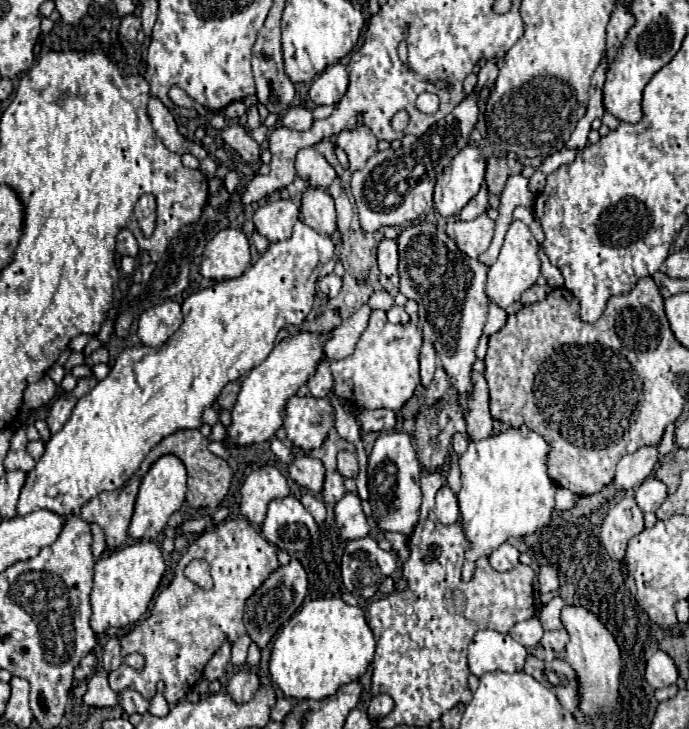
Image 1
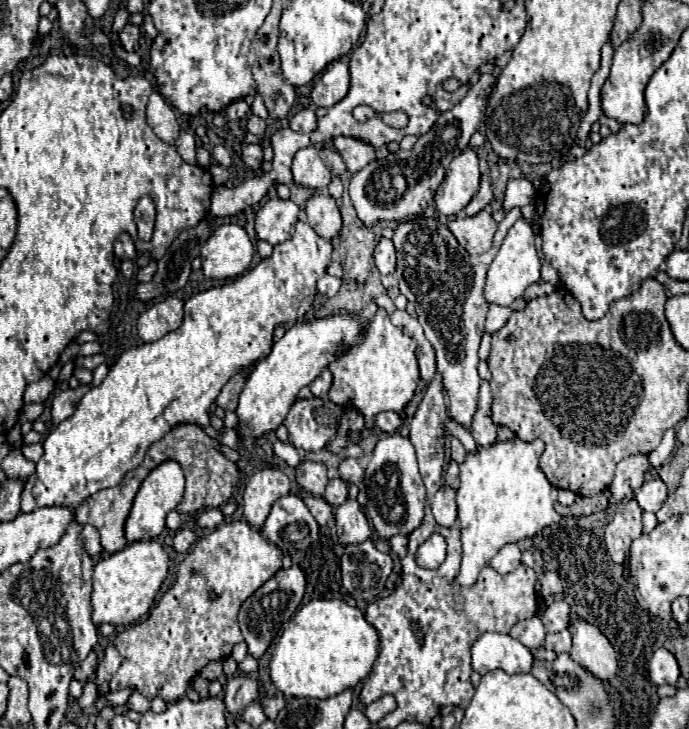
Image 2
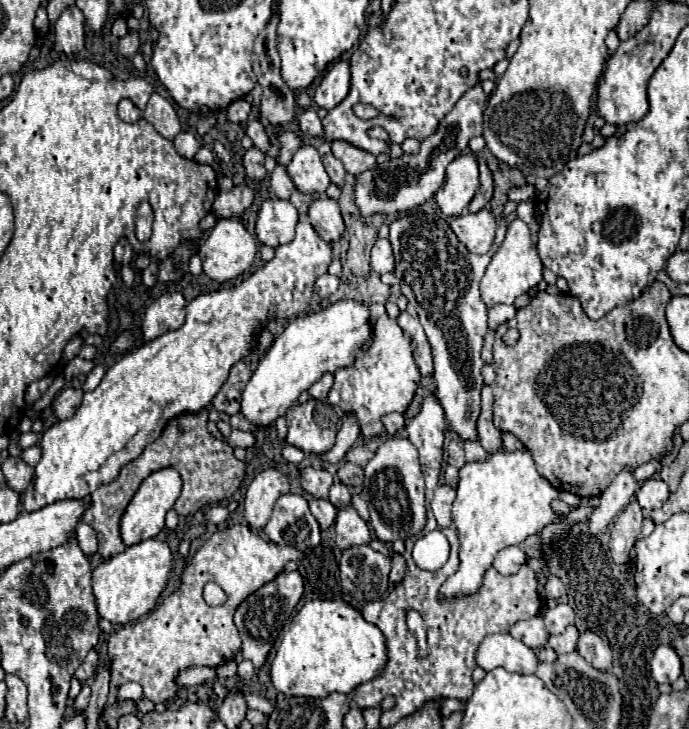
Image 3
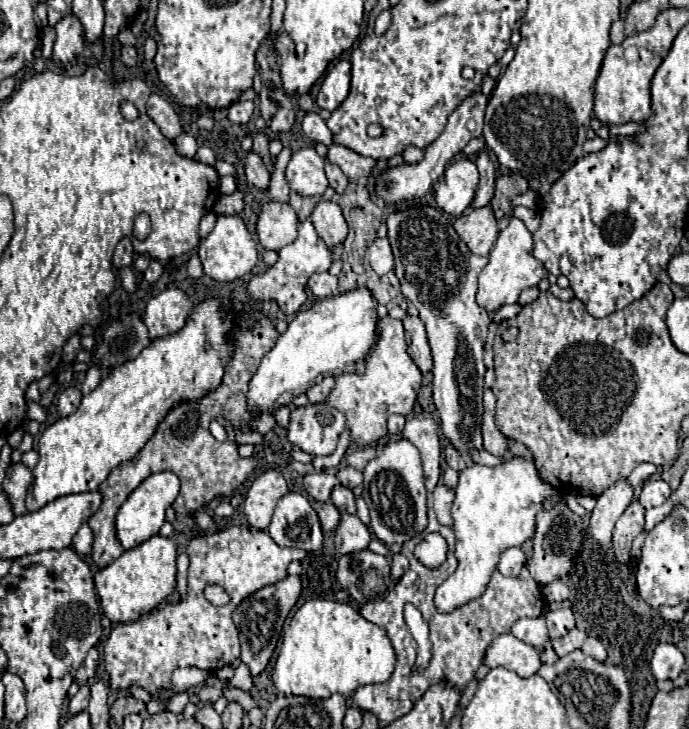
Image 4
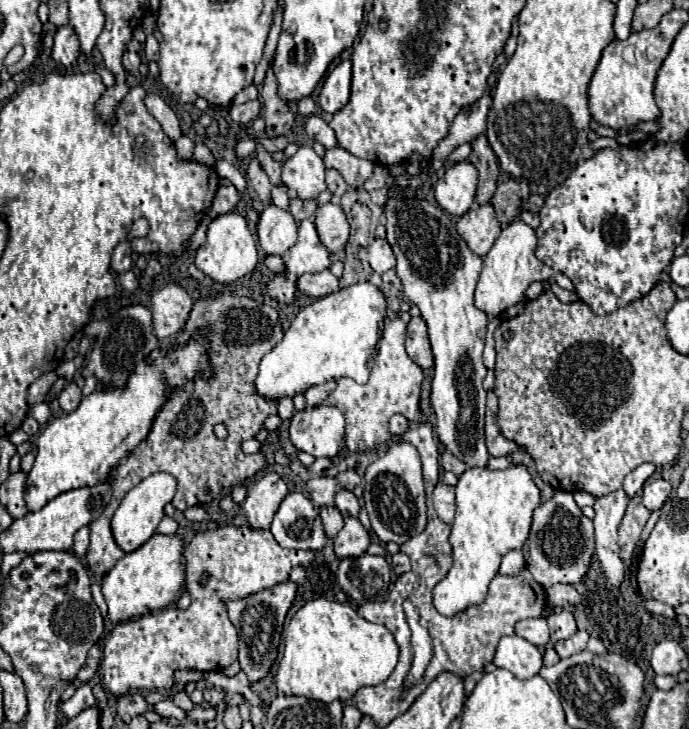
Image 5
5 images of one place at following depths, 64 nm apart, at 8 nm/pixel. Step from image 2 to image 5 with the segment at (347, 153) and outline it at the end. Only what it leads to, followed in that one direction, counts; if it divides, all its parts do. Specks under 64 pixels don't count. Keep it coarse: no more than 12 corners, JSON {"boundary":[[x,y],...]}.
{"boundary":[[344,148],[326,150],[326,168],[338,170],[350,188],[372,176],[374,164]]}

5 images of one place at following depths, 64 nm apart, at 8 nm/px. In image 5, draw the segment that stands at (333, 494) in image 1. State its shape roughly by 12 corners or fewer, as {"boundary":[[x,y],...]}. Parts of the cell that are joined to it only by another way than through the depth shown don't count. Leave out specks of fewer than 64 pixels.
{"boundary":[[338,490],[336,506],[342,516],[358,518],[360,504],[350,490]]}

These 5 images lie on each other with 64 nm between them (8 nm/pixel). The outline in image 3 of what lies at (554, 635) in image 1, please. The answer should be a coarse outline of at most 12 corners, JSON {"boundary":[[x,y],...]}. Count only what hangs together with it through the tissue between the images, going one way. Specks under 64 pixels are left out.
{"boundary":[[570,626],[564,634],[552,636],[556,654],[576,650],[578,630]]}

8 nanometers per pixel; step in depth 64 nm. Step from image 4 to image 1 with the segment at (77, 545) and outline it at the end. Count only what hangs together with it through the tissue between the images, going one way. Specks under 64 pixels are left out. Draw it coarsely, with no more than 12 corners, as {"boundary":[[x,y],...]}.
{"boundary":[[98,524],[92,530],[92,554],[98,560],[106,550],[104,534]]}

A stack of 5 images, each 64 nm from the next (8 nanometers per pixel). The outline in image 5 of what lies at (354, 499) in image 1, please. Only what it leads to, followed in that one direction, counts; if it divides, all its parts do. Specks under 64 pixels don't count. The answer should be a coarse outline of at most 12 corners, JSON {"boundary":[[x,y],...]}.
{"boundary":[[346,518],[334,538],[342,558],[362,556],[370,534],[358,518]]}

